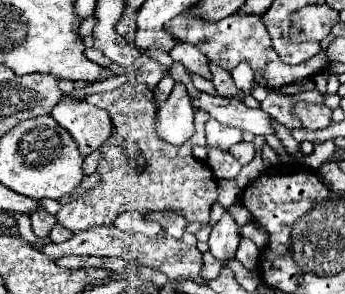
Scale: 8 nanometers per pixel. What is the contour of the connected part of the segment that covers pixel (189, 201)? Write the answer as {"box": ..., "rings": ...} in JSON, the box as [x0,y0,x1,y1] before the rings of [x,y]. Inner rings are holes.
{"box":[57,86,217,232],"rings":[[[125,86],[111,90],[111,92],[93,94],[87,98],[93,106],[99,106],[111,114],[115,132],[107,140],[107,144],[101,146],[101,150],[105,152],[103,160],[97,166],[97,170],[101,174],[101,184],[97,184],[93,190],[89,190],[81,198],[65,204],[57,212],[59,224],[71,232],[81,232],[89,226],[109,224],[127,210],[137,210],[143,214],[171,210],[171,212],[185,216],[189,222],[207,222],[211,204],[217,200],[217,178],[213,176],[213,172],[207,164],[193,158],[192,151],[195,146],[207,144],[205,124],[210,118],[209,114],[195,110],[194,135],[185,143],[185,146],[173,146],[173,144],[163,144],[163,140],[157,140],[155,136],[151,138],[151,134],[147,134],[147,126],[145,126],[147,112],[153,112],[153,110],[143,108],[141,112],[125,116]],[[139,124],[141,124],[141,130],[139,130]],[[125,140],[131,140],[133,146],[137,148],[135,160],[133,160],[135,167],[126,164]]]}

